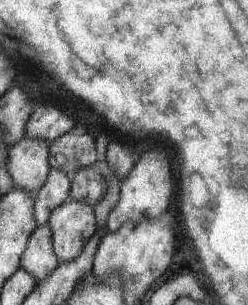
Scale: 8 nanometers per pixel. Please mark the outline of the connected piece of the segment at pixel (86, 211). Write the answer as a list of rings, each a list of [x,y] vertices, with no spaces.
[[[89,169],[79,171],[75,177],[72,177],[71,200],[53,211],[48,224],[54,233],[54,250],[61,264],[75,262],[84,253],[84,247],[88,245],[90,239],[97,233],[93,206],[105,197],[105,183],[107,181],[101,173]]]

